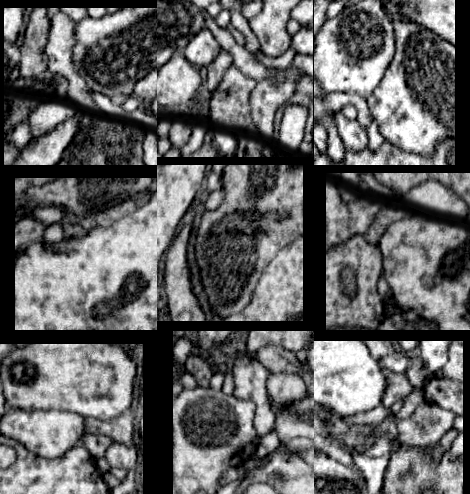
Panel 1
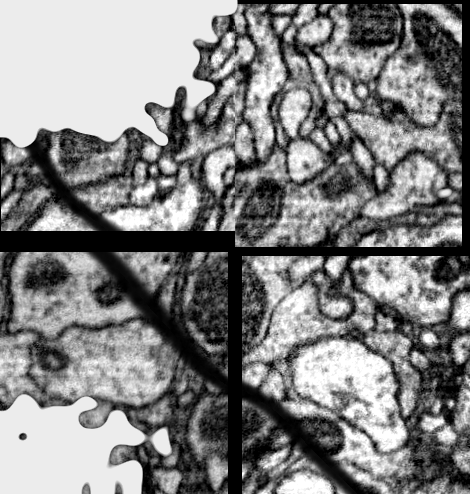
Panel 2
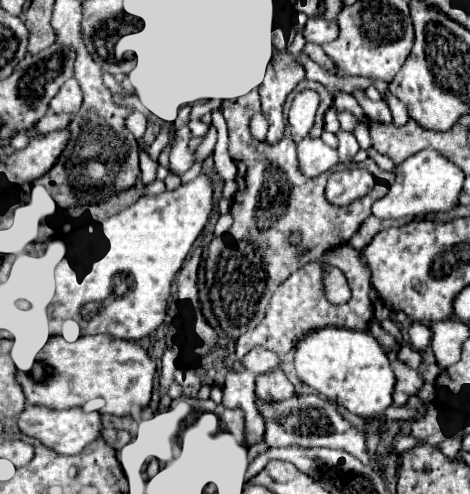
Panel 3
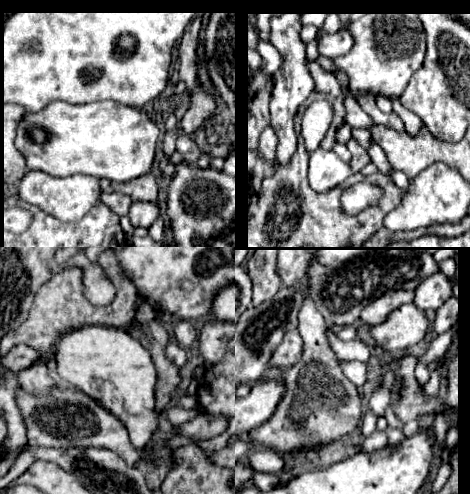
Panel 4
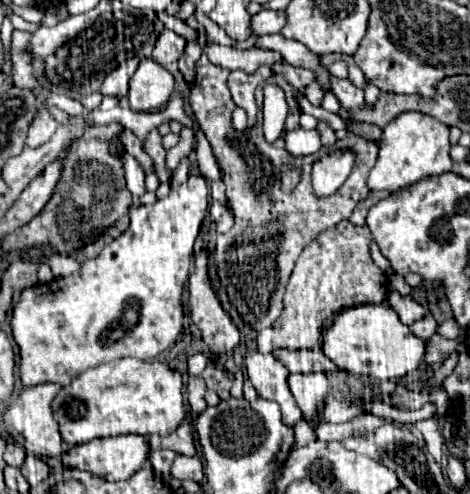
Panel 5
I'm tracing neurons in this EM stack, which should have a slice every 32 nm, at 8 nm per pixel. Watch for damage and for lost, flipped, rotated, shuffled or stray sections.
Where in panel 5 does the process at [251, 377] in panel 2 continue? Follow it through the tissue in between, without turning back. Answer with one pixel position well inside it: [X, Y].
[306, 362]

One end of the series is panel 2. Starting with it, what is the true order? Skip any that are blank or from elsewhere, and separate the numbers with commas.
2, 4, 3, 1, 5

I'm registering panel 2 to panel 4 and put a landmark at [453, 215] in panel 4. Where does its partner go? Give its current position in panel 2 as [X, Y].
[430, 203]

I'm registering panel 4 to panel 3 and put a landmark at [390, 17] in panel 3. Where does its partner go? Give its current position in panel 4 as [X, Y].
[402, 30]

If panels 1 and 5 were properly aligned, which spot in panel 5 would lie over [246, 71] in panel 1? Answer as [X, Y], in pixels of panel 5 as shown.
[217, 60]

